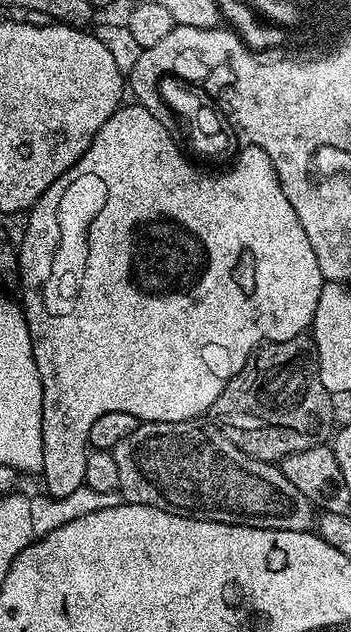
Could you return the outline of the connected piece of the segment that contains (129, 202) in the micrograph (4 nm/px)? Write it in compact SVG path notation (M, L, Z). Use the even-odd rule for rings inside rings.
M137 105L119 107L117 111L112 113L112 117L108 117L108 121L104 121L104 125L96 133L94 140L91 141L89 149L79 157L77 165L69 167L35 201L33 207L30 208L25 216L25 219L27 218L26 232L23 233L22 243L20 239L20 246L18 247L17 278L19 280L22 279L22 295L26 298L24 314L32 337L32 353L36 361L36 369L40 373L40 385L42 386L42 448L44 449L44 461L42 462L40 478L42 478L43 485L46 486L43 487L45 494L52 497L68 497L68 493L73 493L74 490L84 486L84 461L86 460L86 452L90 442L90 430L92 429L92 424L96 421L96 417L104 417L104 413L132 413L132 417L136 417L144 423L188 423L197 420L209 412L211 405L216 401L216 397L220 397L224 385L228 385L228 381L232 377L236 377L236 373L240 373L240 369L244 369L244 365L252 351L257 351L263 343L288 341L292 337L309 332L314 321L316 301L320 301L320 293L324 282L320 273L320 265L316 265L316 253L312 253L312 245L308 242L308 233L304 233L304 225L300 225L300 217L296 217L296 209L292 209L288 197L284 197L284 189L280 185L278 174L268 157L268 153L264 153L264 149L259 147L243 146L241 148L242 152L238 155L238 160L227 171L218 171L213 175L210 171L201 171L200 168L193 167L186 160L185 153L178 148L177 141L170 134L172 134L171 128L165 127L160 121L156 121L156 117L152 117L152 113L148 113L148 109Z

